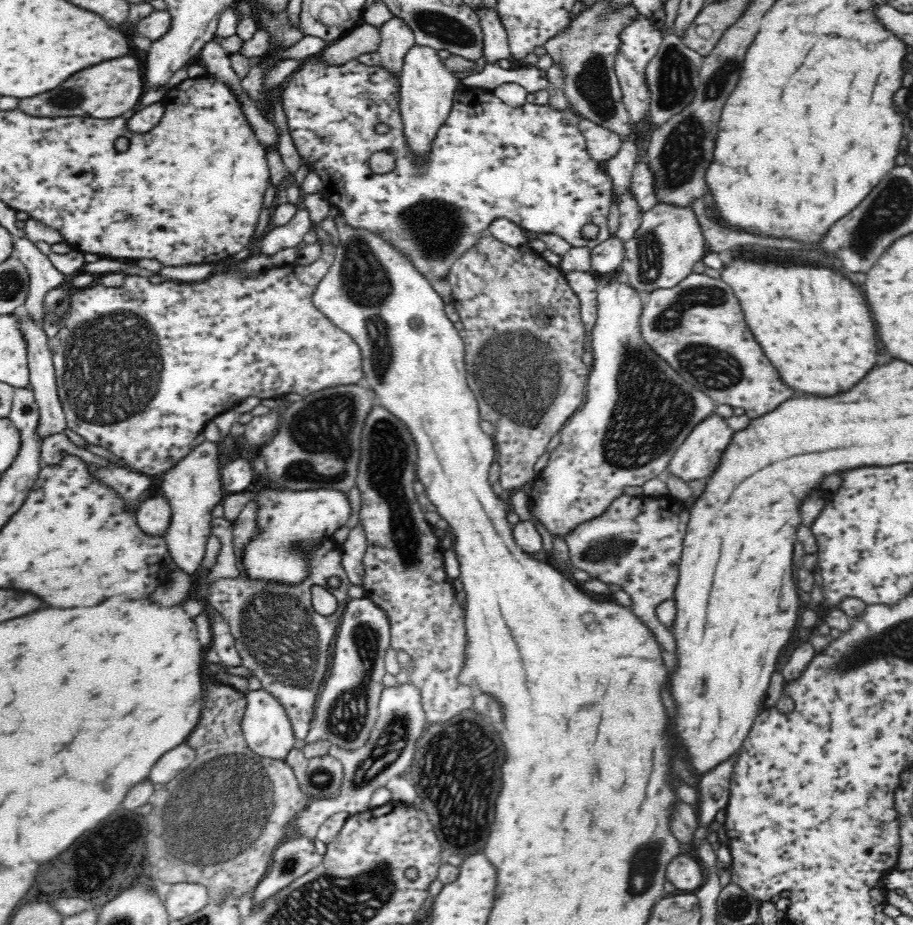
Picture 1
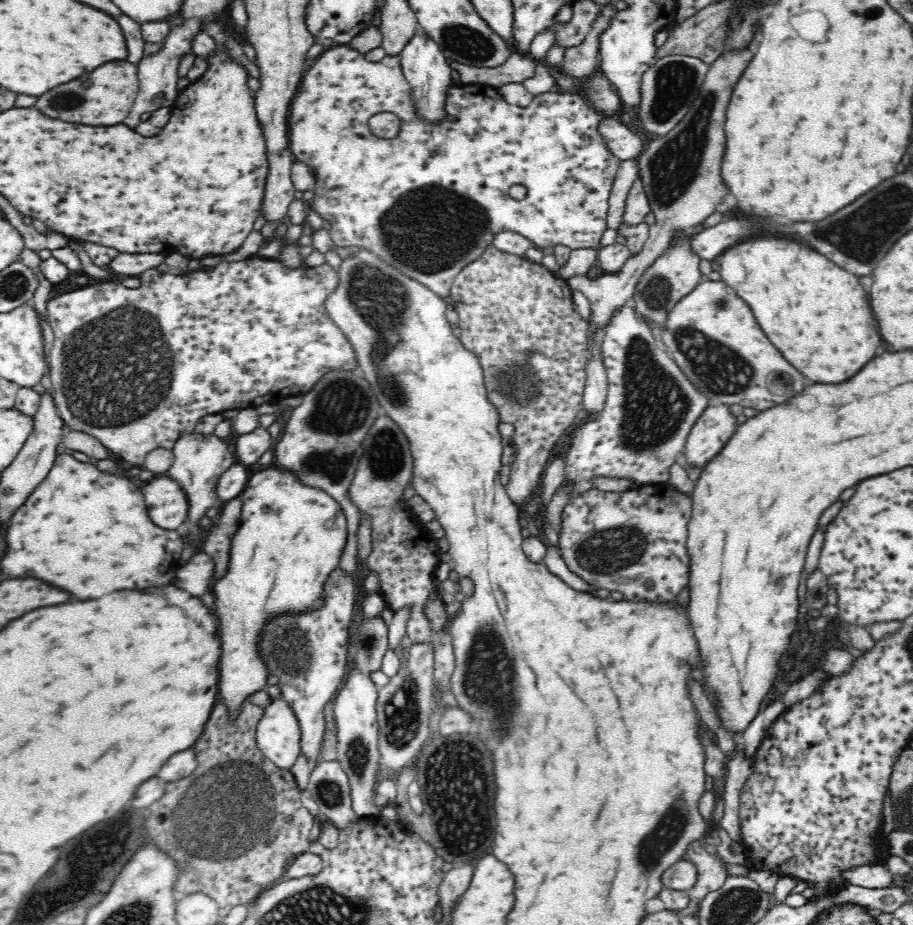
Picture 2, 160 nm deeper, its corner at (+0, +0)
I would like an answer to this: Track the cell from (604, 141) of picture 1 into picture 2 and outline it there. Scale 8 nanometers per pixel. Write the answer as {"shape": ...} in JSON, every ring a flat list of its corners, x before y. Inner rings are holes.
{"shape":[[608,117,599,125,600,135,616,158,621,161,636,160,642,154,644,142,638,132,628,128,628,124]]}

